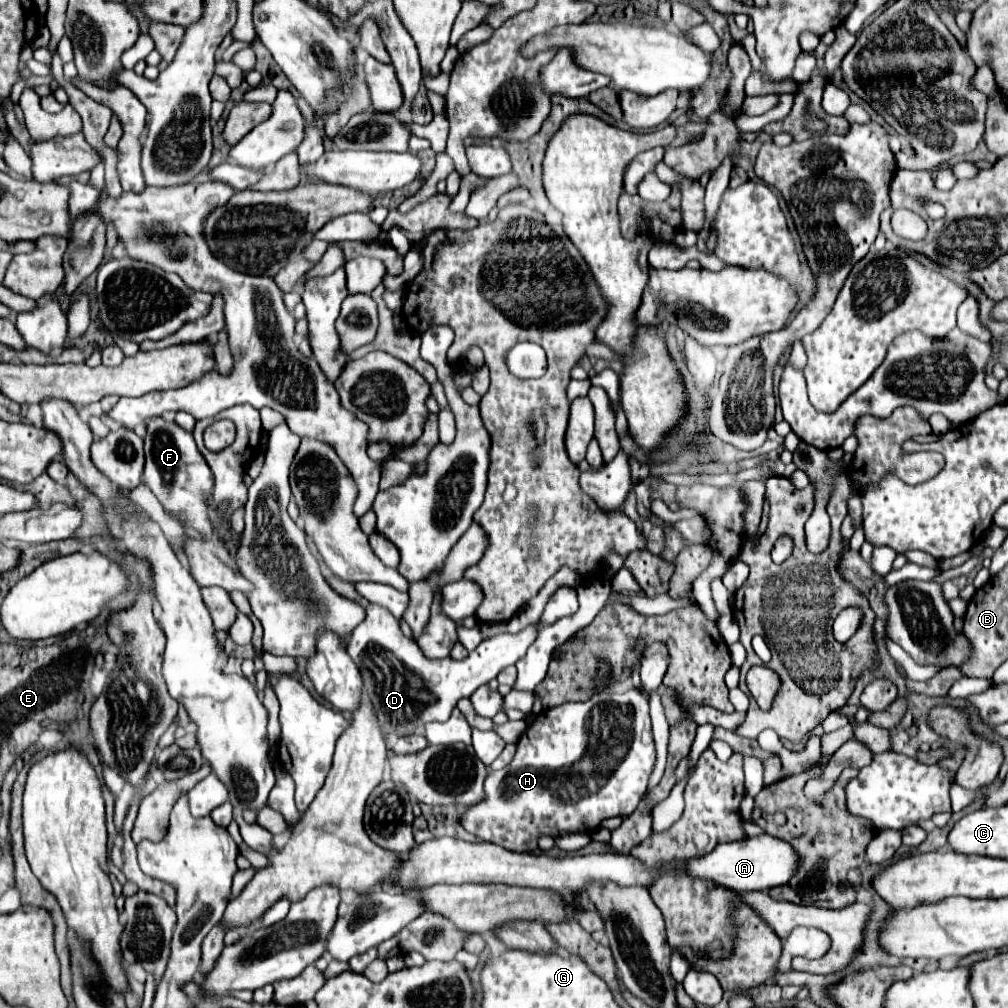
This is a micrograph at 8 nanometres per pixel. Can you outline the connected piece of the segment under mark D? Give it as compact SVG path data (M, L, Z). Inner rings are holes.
M559 587L549 597L537 623L527 625L515 635L503 633L485 639L463 661L455 661L451 657L425 657L419 645L401 633L399 621L387 609L371 603L365 621L357 625L347 643L347 653L363 677L363 689L377 713L381 729L387 735L395 733L397 737L405 737L431 721L447 721L461 697L469 697L479 685L493 681L501 669L515 665L525 655L537 637L539 625L553 625L555 621L573 615L577 609L577 591L573 587Z

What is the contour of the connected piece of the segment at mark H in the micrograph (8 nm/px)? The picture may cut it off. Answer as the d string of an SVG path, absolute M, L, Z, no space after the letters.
M653 655L653 657L643 657L643 663L641 663L641 687L631 687L627 689L625 693L611 693L611 689L603 689L603 693L597 693L593 695L589 701L585 703L563 703L559 707L553 707L553 709L545 709L537 715L537 719L527 727L527 731L521 735L519 743L517 743L517 753L513 757L513 761L503 767L501 771L491 771L485 779L485 799L467 807L465 815L461 817L461 825L473 833L475 837L483 839L483 841L489 841L489 843L497 843L505 849L511 849L511 851L537 851L537 839L541 835L551 835L551 837L561 837L561 835L569 835L569 833L587 833L591 835L591 831L597 831L601 821L603 819L609 819L609 817L627 817L629 813L633 813L647 789L647 781L649 781L649 775L651 775L651 767L653 767L653 761L655 761L655 745L653 745L653 733L651 733L651 719L649 719L649 697L651 693L657 691L657 687L661 685L663 681L663 675L667 671L667 657L659 657L659 655Z

